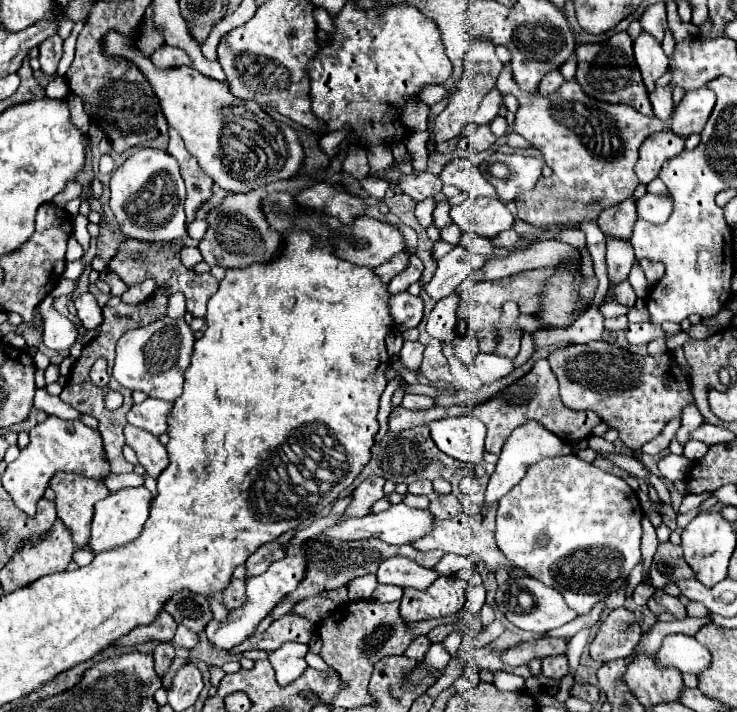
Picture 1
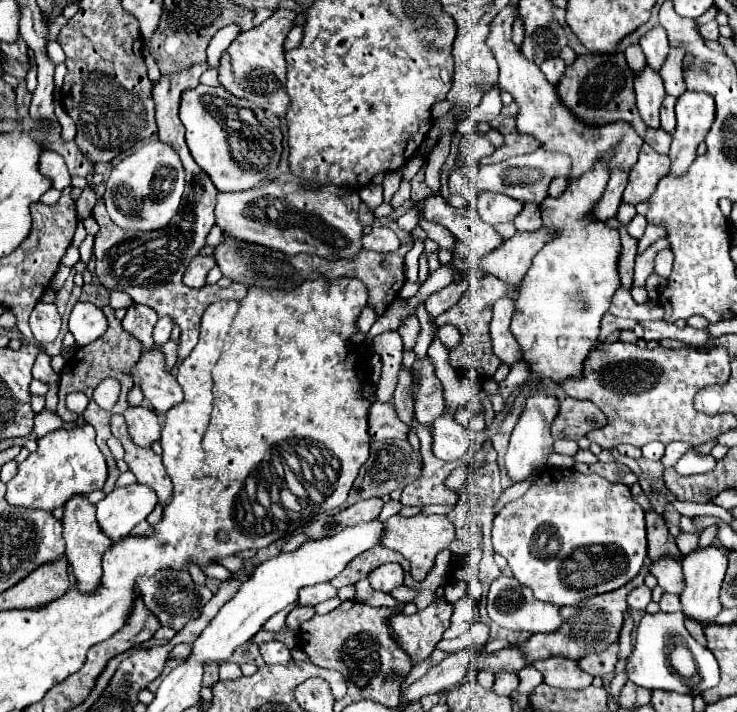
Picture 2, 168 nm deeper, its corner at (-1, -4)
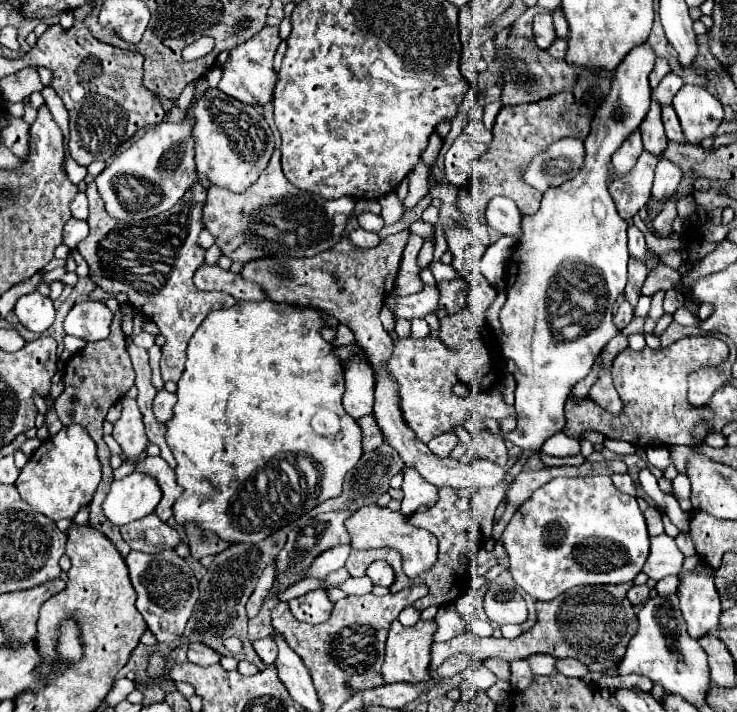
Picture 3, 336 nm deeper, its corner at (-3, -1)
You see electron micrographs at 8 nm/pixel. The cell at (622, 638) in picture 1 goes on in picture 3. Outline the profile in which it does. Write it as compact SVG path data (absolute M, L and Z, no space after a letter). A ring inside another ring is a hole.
M561 659L561 661L557 661L557 669L565 677L585 677L589 673L589 667L585 663L573 661L573 659Z

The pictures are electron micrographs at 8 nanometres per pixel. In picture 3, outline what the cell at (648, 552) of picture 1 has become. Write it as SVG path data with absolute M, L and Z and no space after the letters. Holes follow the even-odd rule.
M633 583L621 585L585 585L575 587L557 597L555 601L537 601L537 623L527 633L517 639L495 639L495 637L479 637L473 633L463 633L447 643L433 645L433 661L429 665L429 673L439 669L449 655L471 653L477 661L485 661L489 657L499 657L505 661L527 659L537 653L549 653L557 659L579 659L583 663L617 659L621 661L627 649L627 643L635 635L637 615L633 605L627 599L627 591Z

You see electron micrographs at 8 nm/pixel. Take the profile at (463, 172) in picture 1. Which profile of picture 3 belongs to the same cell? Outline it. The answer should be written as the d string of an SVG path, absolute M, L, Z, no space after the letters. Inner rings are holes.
M493 197L485 211L487 225L503 235L515 235L519 231L521 213L509 197Z

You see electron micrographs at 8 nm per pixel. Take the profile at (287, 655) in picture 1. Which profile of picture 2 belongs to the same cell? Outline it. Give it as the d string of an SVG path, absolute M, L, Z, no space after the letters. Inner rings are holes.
M263 642L259 646L259 652L265 660L265 664L287 664L291 660L291 654L289 654L289 648L283 644L283 642Z

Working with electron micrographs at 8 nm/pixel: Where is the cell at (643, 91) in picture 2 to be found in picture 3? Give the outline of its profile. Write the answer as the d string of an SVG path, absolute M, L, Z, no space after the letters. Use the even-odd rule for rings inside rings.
M651 97L651 109L643 119L639 131L645 149L651 151L653 155L661 155L663 149L667 147L667 137L663 133L663 123L661 123L661 105L655 101L655 97Z

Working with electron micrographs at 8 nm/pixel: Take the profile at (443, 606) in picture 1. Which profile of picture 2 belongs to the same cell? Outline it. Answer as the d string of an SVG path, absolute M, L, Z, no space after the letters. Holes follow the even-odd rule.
M439 598L413 616L397 614L391 618L397 644L411 656L411 664L423 662L435 650L443 632L449 628L449 618L451 604L445 598Z

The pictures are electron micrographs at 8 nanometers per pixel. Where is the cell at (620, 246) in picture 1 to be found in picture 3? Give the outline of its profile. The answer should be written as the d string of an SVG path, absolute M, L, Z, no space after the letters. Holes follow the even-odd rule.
M623 301L617 309L617 315L613 317L613 323L617 325L617 329L623 329L625 325L629 325L631 319L633 319L633 307L627 301Z

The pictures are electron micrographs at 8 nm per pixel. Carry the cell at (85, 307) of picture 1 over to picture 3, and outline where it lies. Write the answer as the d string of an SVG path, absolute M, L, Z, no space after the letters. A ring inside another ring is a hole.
M81 301L65 317L65 333L83 341L99 341L109 335L113 313L99 301Z

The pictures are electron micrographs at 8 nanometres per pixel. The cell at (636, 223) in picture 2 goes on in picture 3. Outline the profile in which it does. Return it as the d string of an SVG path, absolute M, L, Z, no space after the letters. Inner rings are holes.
M635 225L629 227L629 253L637 259L645 259L645 235Z

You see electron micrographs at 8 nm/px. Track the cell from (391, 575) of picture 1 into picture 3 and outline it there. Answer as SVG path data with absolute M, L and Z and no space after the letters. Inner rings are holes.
M373 561L367 569L367 575L375 585L383 585L383 587L391 587L395 581L395 571L385 561Z

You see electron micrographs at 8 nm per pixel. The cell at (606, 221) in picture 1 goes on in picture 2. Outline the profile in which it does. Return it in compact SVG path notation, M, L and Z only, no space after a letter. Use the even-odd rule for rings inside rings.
M625 224L619 228L619 232L621 232L621 244L623 244L623 252L621 252L621 260L619 260L621 284L623 284L623 288L631 290L633 288L633 262L637 256L637 240L633 240L627 234Z

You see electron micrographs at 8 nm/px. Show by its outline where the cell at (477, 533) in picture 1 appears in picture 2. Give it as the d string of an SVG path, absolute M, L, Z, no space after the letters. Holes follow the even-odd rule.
M395 514L395 516L391 516L391 518L387 518L383 522L383 536L381 536L379 544L385 546L385 548L395 550L399 554L403 554L409 560L409 564L411 564L411 570L409 572L411 572L413 580L421 580L423 582L425 576L429 574L429 570L435 564L435 556L441 550L449 548L451 540L455 536L457 536L455 534L455 526L453 526L453 522L447 516L437 516L437 514L425 516L425 514L417 514L413 518L405 518L401 514Z

